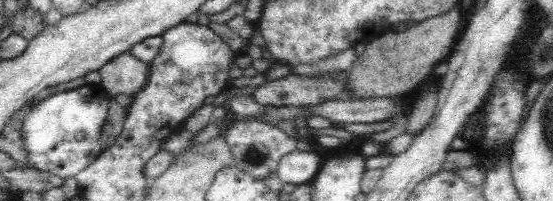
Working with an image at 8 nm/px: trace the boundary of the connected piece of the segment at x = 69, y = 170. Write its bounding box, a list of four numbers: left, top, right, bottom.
[21,84,109,178]

